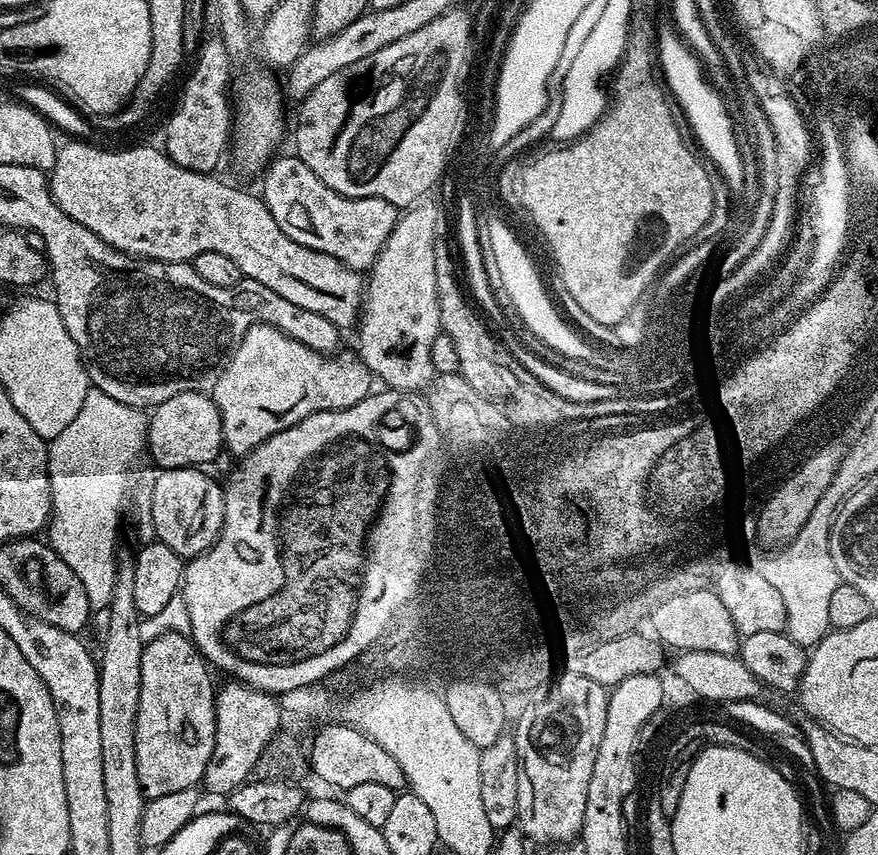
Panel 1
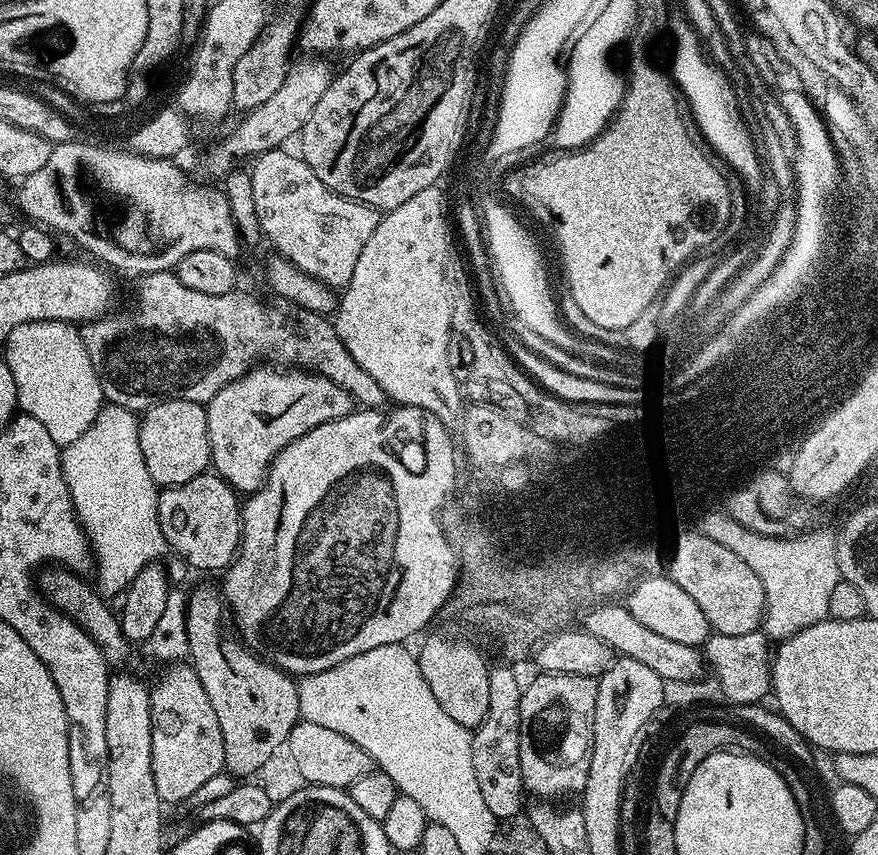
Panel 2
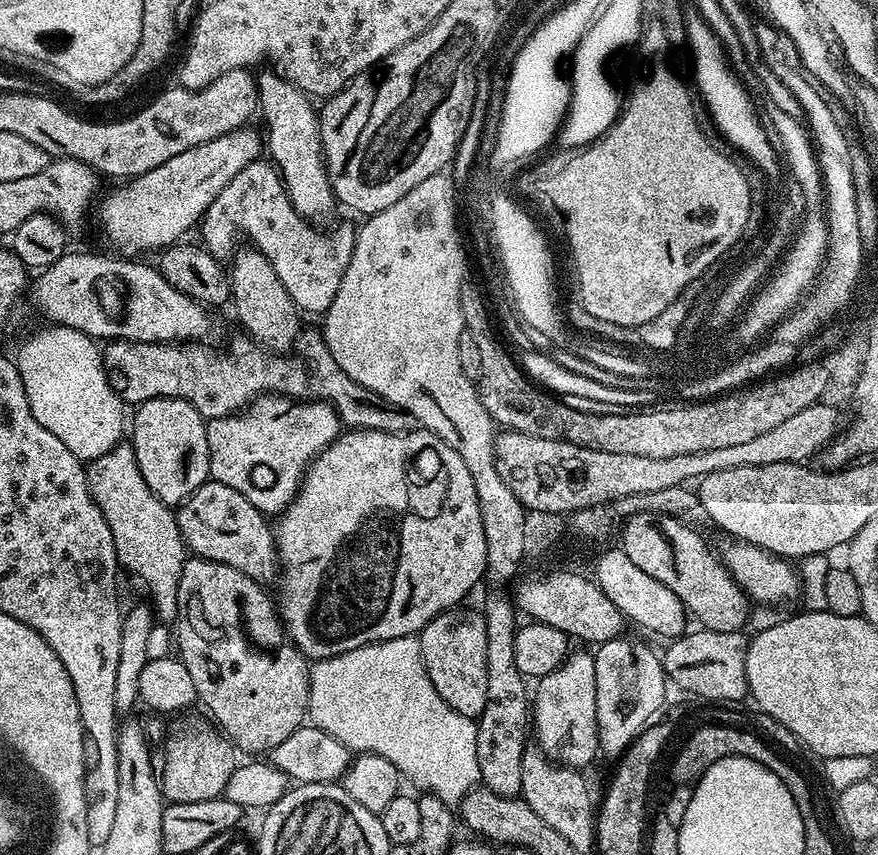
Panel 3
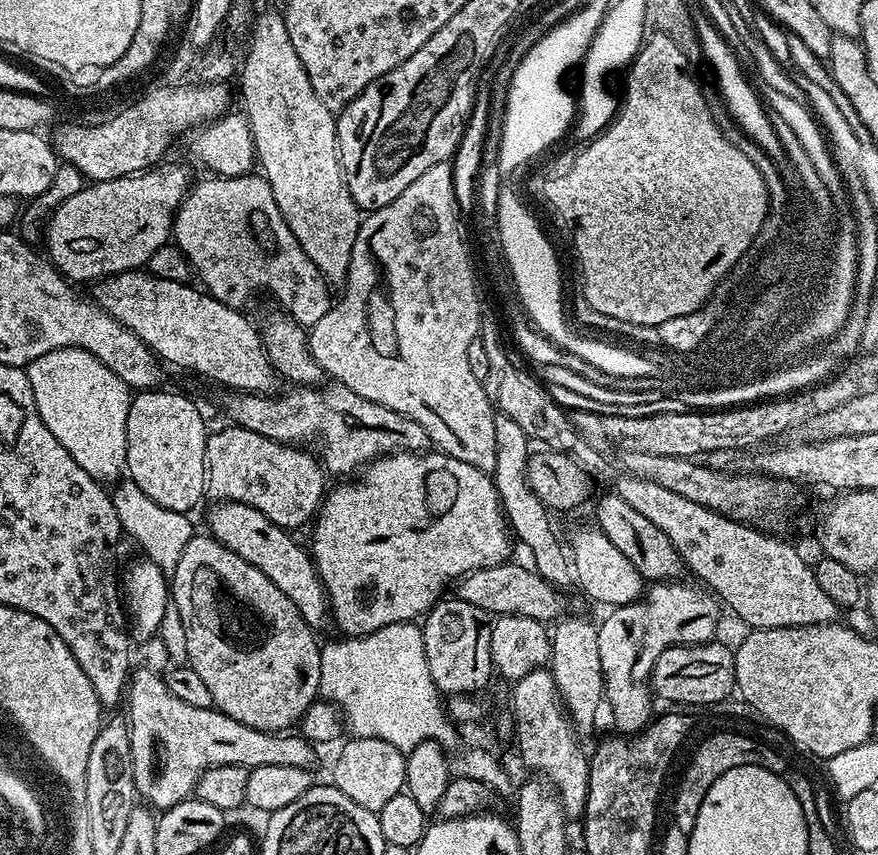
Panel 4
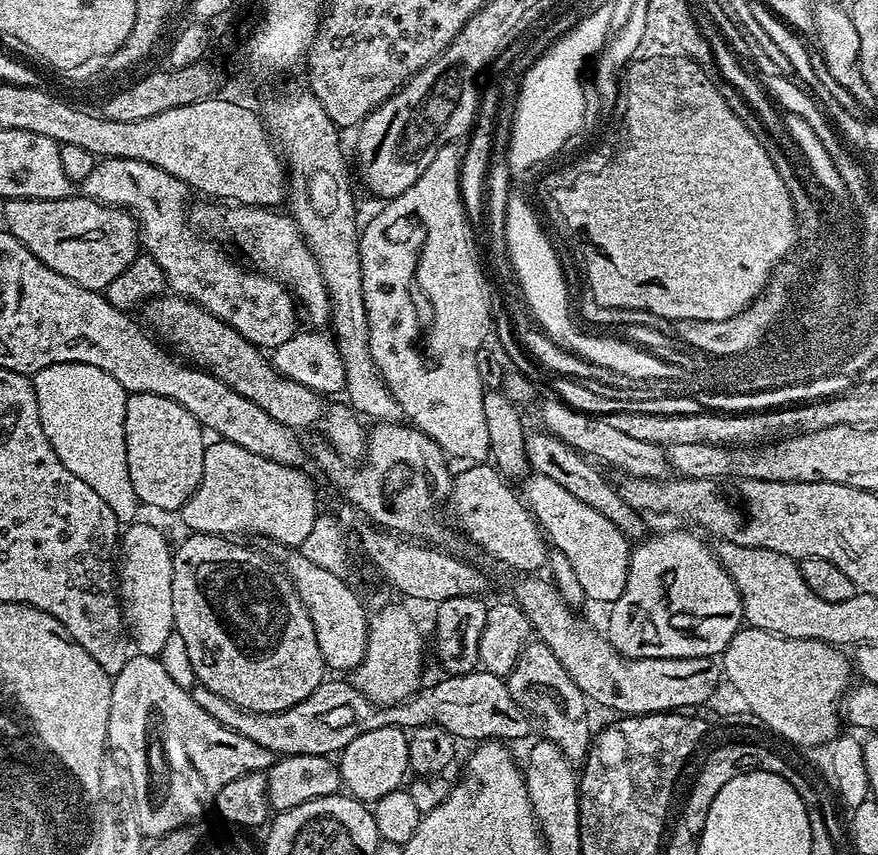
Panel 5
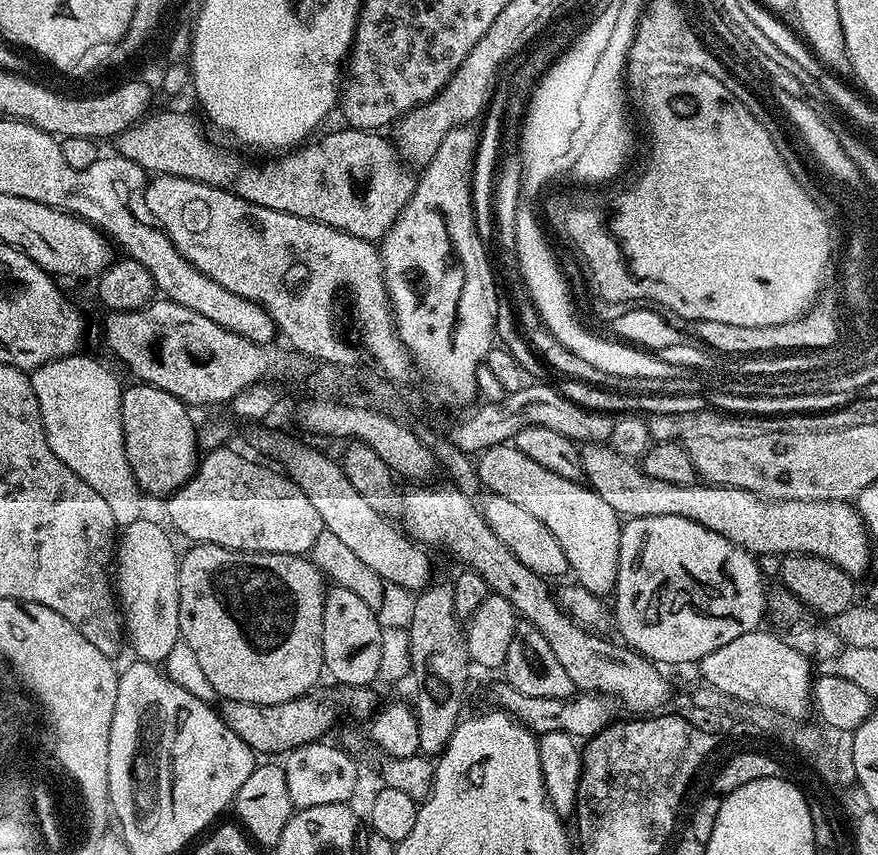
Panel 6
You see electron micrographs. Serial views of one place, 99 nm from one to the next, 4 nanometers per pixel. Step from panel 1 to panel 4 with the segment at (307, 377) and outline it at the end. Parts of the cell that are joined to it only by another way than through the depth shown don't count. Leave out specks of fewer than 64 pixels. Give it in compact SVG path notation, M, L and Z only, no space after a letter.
M227 426L221 432L213 431L206 442L206 492L213 501L233 500L246 506L254 506L254 510L262 510L270 522L279 528L297 530L304 523L315 517L325 495L324 479L326 473L317 457L311 451L300 446L280 444L277 440L266 438L262 434L254 434L239 426Z

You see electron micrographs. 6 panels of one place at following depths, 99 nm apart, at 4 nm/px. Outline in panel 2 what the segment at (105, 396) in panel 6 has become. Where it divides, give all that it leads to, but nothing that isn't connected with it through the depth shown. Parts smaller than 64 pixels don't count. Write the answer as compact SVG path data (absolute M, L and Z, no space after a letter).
M53 320L26 322L10 334L2 352L3 363L8 364L10 374L14 374L20 409L38 418L56 444L72 444L90 430L106 401L77 325Z

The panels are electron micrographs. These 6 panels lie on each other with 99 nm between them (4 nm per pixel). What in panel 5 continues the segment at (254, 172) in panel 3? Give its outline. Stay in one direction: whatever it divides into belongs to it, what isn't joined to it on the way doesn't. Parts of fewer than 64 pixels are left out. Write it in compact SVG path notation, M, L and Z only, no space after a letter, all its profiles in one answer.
M104 158L85 180L79 181L78 188L91 200L115 204L136 217L142 229L143 251L162 266L168 288L175 295L193 300L219 320L225 320L261 350L282 346L296 335L298 304L284 285L256 270L244 273L218 245L196 236L194 229L184 225L184 203L190 197L186 182L158 170L158 166L150 166L150 162Z

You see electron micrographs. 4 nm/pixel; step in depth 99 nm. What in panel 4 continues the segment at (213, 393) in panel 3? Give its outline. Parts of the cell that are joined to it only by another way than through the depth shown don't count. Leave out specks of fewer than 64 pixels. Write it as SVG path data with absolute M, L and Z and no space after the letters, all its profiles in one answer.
M335 382L325 383L317 387L292 386L275 400L272 394L233 391L224 400L224 408L233 425L250 430L254 434L262 434L280 444L293 446L311 446L318 457L325 473L332 472L336 478L348 478L356 467L367 465L378 456L387 456L393 452L422 452L429 447L430 441L426 430L414 422L414 418L406 418L387 406L378 406L378 402L370 402L370 398L362 398L362 394L354 394L346 386Z

